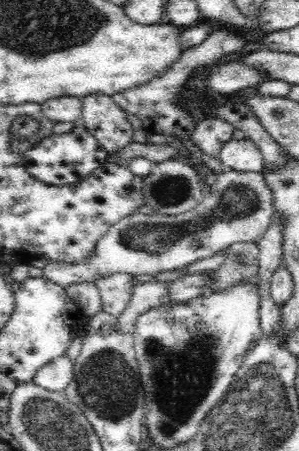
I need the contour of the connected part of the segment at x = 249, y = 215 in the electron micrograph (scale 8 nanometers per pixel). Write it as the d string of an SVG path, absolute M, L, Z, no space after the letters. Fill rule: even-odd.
M225 168L225 172L222 175L218 175L217 182L207 190L204 200L196 206L196 208L189 210L188 212L179 215L144 215L141 213L135 213L132 216L126 216L125 219L116 222L110 227L110 230L106 232L102 239L98 240L96 250L94 250L94 256L88 260L88 262L82 262L82 264L64 264L63 262L48 262L42 269L42 274L44 278L51 280L52 282L59 284L60 286L66 286L67 284L79 283L84 281L90 281L99 277L100 275L107 275L111 272L126 272L133 275L141 274L157 274L166 271L174 271L182 268L185 264L192 264L196 260L201 258L208 258L220 250L228 249L231 244L237 242L246 241L258 241L260 237L265 233L265 230L270 226L271 220L273 218L273 212L271 211L271 192L270 189L266 189L266 183L264 183L264 177L261 173L238 173L230 170L230 168Z

